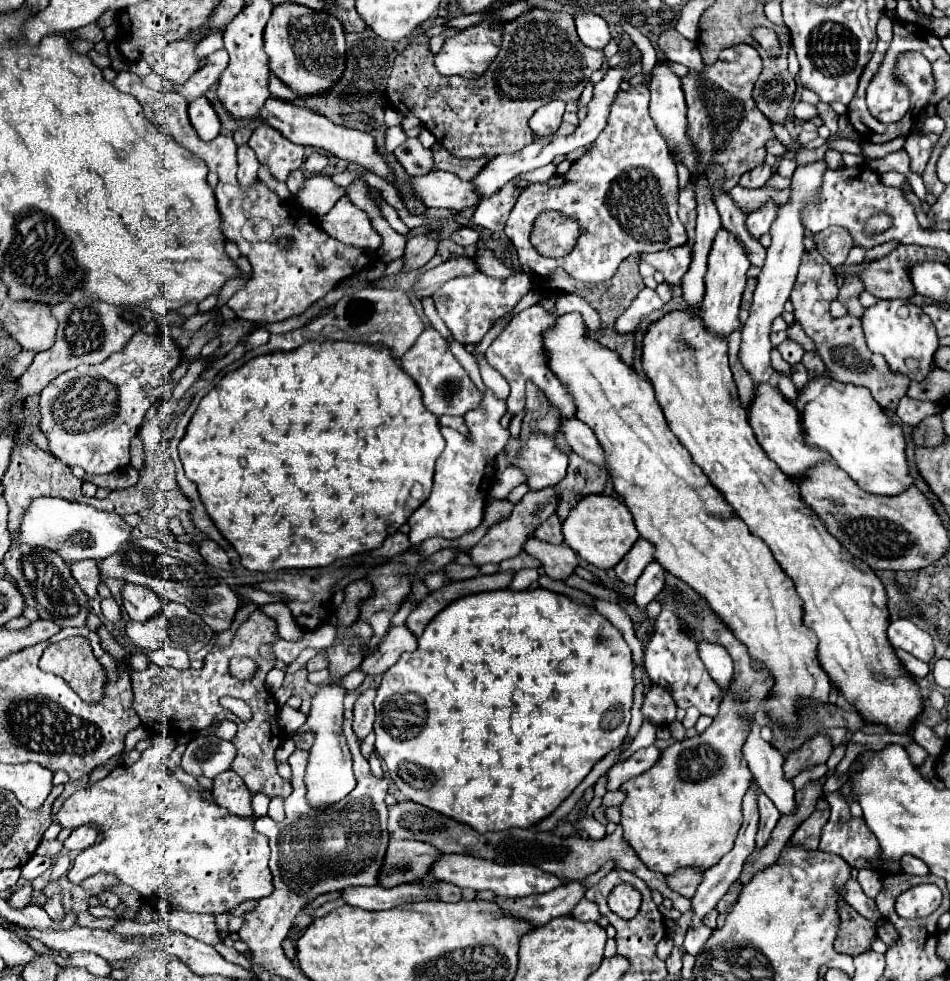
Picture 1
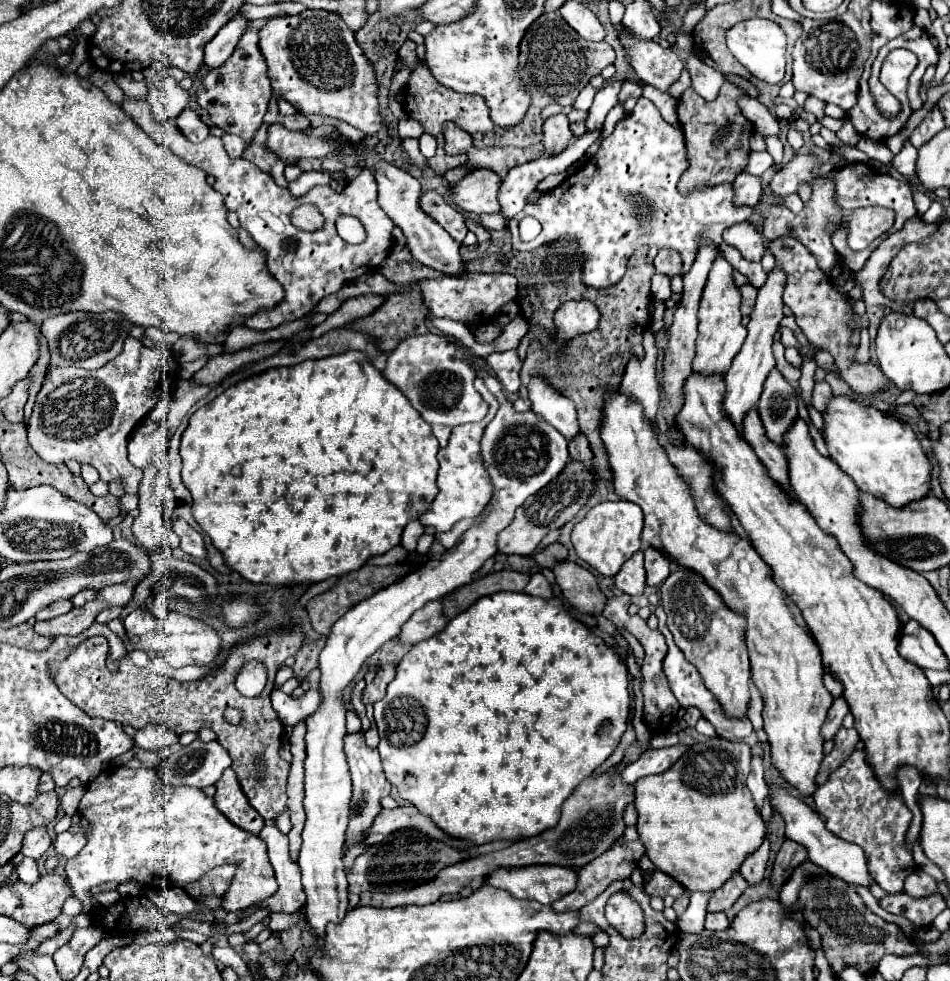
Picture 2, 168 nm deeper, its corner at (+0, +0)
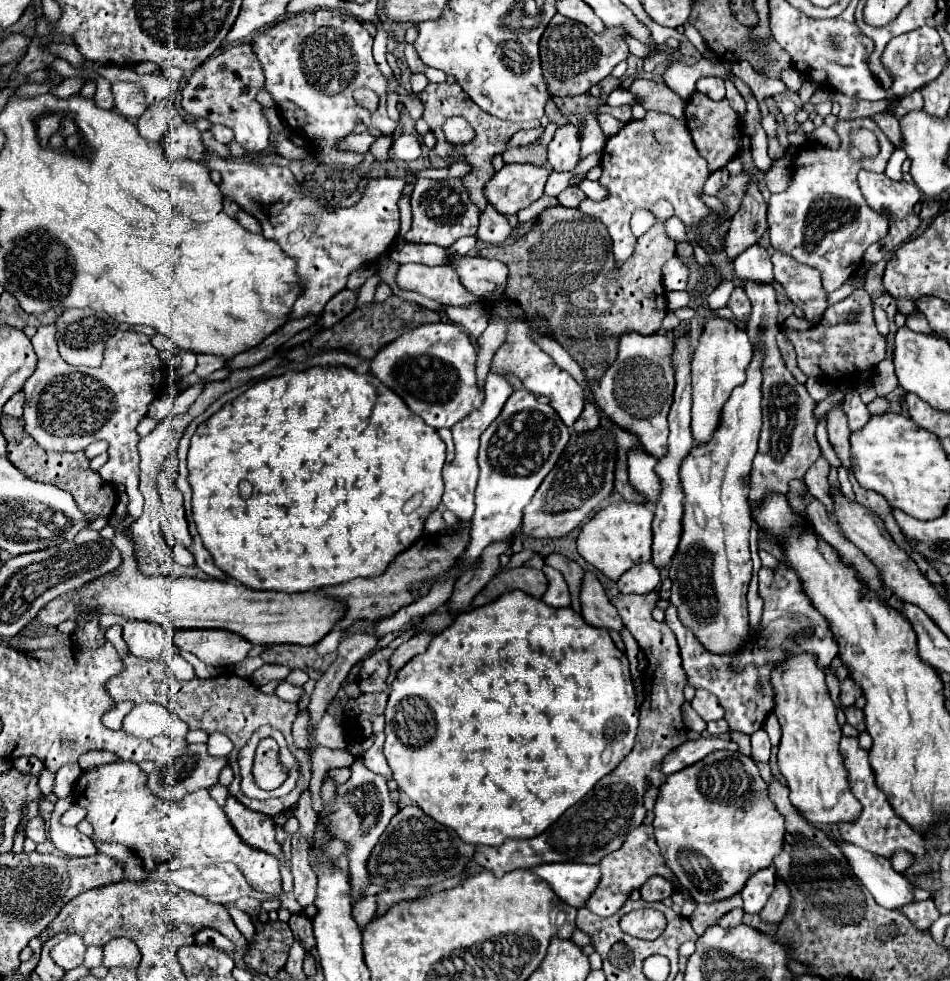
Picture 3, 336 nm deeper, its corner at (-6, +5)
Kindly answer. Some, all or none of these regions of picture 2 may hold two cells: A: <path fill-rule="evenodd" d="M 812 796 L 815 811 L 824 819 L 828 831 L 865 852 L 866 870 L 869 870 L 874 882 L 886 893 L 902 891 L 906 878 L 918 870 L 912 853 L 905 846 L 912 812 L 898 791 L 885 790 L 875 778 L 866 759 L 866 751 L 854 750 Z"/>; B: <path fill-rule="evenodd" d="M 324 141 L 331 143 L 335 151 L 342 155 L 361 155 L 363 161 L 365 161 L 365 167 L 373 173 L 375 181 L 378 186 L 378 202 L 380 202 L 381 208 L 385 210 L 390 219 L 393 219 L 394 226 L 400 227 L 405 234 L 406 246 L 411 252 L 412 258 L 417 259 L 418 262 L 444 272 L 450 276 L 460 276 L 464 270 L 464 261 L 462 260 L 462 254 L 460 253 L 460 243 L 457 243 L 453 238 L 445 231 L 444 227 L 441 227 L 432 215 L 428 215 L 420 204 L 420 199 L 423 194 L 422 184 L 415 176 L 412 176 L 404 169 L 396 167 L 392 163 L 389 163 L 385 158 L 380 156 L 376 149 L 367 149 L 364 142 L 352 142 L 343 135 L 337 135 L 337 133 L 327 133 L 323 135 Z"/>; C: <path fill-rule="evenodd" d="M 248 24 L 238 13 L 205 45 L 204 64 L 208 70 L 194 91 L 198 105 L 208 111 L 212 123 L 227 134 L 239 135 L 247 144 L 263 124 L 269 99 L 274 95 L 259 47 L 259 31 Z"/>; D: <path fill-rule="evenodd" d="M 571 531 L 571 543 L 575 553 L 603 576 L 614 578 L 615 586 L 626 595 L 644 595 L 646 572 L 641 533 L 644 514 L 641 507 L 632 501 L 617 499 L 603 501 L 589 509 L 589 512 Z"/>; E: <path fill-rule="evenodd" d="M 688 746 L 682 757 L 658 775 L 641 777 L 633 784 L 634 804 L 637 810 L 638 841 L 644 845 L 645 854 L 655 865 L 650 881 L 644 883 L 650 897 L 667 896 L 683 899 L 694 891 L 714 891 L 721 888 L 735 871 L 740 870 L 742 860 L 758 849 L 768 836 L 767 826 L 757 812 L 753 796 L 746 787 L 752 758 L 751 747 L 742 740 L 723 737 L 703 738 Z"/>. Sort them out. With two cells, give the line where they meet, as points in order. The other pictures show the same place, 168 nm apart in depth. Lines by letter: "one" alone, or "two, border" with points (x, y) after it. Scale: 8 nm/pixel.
A: one
B: one
C: two, border (248, 26), (238, 38), (230, 56), (216, 69), (208, 70)
D: two, border (642, 549), (638, 549), (620, 567), (614, 577)
E: two, border (657, 870), (662, 870), (672, 876), (689, 892)

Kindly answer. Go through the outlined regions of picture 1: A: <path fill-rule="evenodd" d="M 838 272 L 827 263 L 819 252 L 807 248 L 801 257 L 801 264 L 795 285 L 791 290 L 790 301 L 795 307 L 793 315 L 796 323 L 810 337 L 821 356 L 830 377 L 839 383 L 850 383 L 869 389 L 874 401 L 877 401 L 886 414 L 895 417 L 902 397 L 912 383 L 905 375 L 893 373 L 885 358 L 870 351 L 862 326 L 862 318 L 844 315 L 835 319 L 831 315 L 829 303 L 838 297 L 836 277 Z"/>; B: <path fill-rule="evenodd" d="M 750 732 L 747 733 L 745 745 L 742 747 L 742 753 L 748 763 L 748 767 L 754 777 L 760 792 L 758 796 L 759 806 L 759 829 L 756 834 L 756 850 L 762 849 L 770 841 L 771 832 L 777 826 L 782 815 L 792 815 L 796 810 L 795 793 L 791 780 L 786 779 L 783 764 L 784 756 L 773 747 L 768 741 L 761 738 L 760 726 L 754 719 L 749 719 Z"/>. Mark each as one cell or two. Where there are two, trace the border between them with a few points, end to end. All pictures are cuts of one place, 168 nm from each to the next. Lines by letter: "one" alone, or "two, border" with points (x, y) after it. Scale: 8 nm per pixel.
A: one
B: two, border (760, 792), (771, 801), (781, 815)

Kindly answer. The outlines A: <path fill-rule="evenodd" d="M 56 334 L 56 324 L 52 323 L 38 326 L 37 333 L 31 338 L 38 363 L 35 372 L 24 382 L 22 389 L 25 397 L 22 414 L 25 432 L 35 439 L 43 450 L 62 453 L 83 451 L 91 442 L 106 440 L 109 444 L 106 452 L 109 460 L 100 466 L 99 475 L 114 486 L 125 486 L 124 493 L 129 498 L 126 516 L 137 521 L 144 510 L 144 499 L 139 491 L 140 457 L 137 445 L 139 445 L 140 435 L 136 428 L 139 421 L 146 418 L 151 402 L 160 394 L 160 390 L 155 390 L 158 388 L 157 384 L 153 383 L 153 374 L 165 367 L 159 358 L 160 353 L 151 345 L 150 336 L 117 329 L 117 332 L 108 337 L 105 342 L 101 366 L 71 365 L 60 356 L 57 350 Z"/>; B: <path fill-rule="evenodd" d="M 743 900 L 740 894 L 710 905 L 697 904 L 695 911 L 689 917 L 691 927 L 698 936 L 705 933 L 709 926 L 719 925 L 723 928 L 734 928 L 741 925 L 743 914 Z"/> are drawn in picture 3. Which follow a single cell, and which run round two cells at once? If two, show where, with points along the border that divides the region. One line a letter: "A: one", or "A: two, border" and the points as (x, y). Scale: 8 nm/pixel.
A: one
B: two, border (741, 908), (731, 909), (716, 922), (717, 924)

